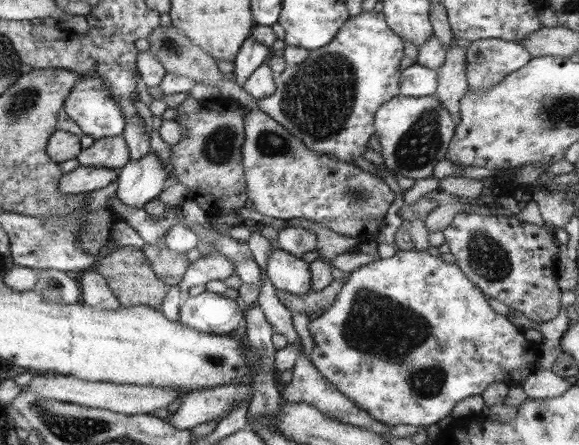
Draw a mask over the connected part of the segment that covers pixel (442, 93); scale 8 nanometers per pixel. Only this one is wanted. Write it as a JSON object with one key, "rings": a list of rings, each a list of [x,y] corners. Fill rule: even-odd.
{"rings":[[[455,36],[451,41],[451,48],[446,52],[446,63],[443,67],[437,68],[439,82],[435,96],[450,110],[451,116],[458,124],[461,98],[465,96],[468,88],[465,76],[466,53],[463,47],[457,45]]]}

